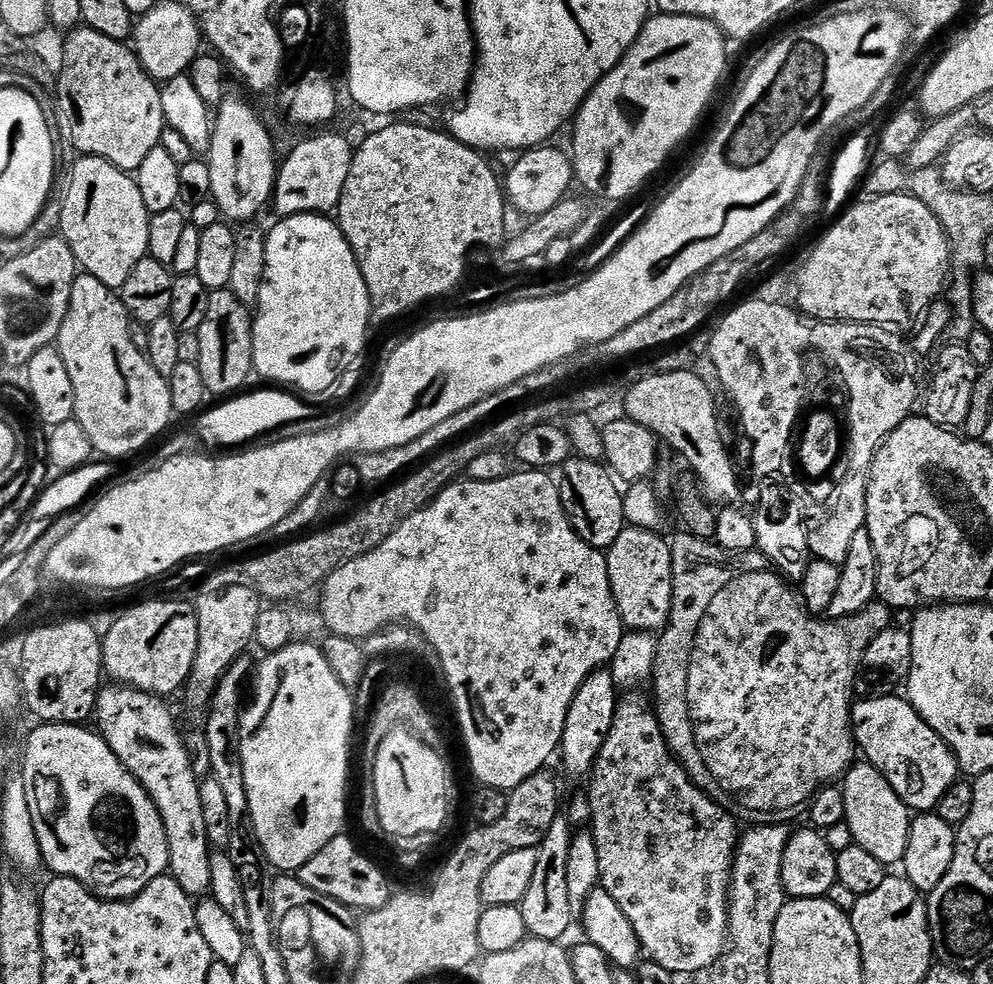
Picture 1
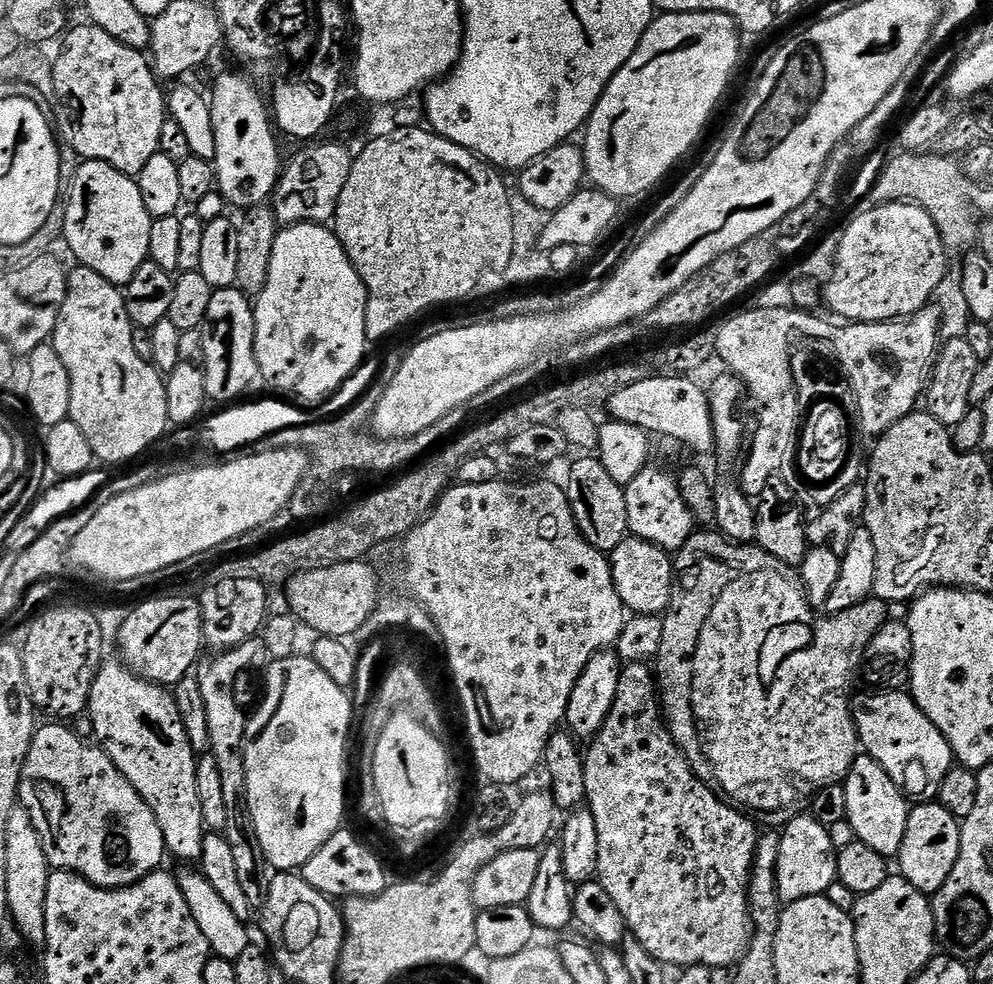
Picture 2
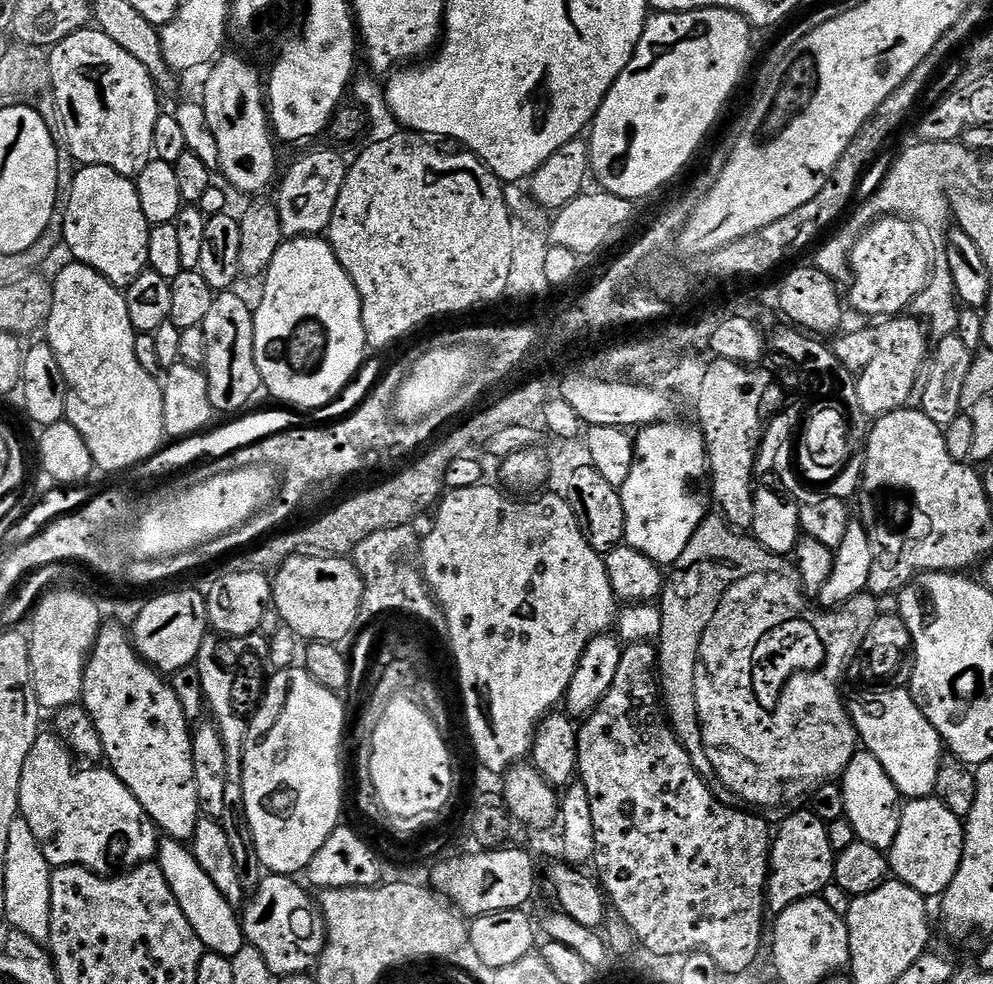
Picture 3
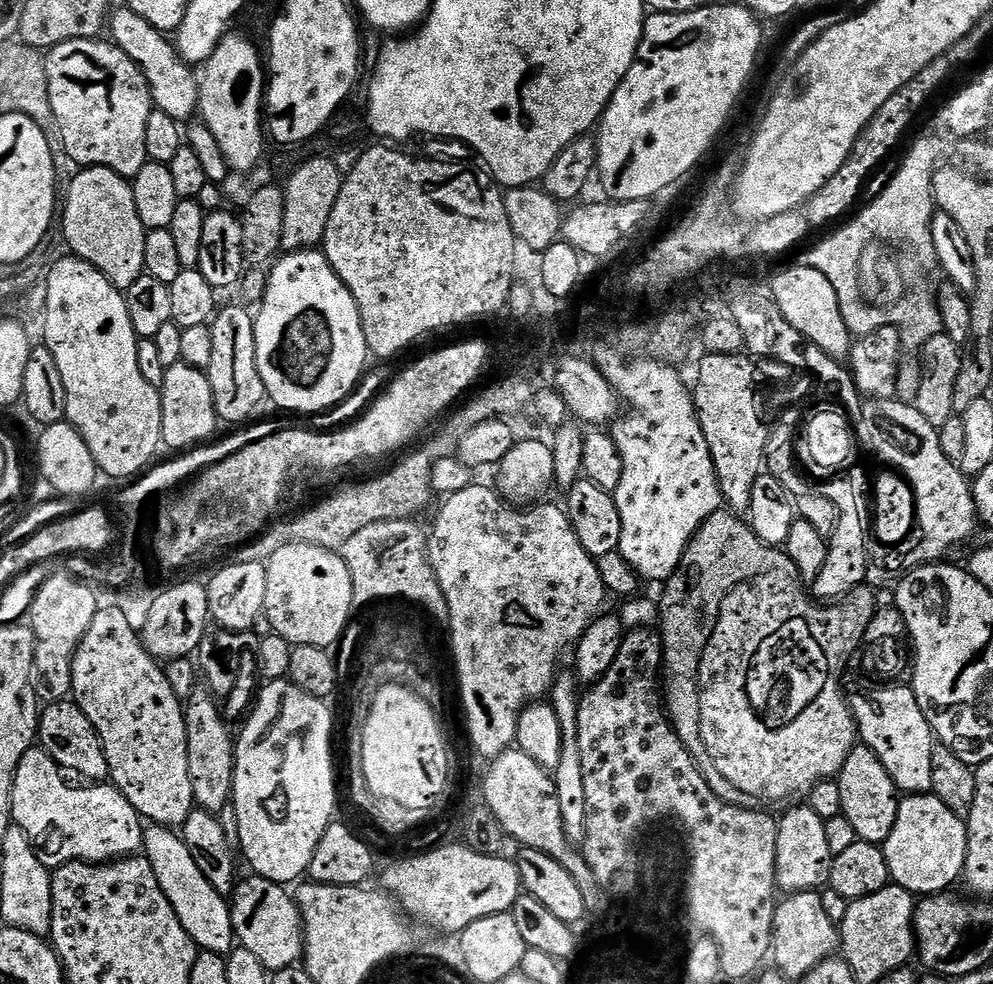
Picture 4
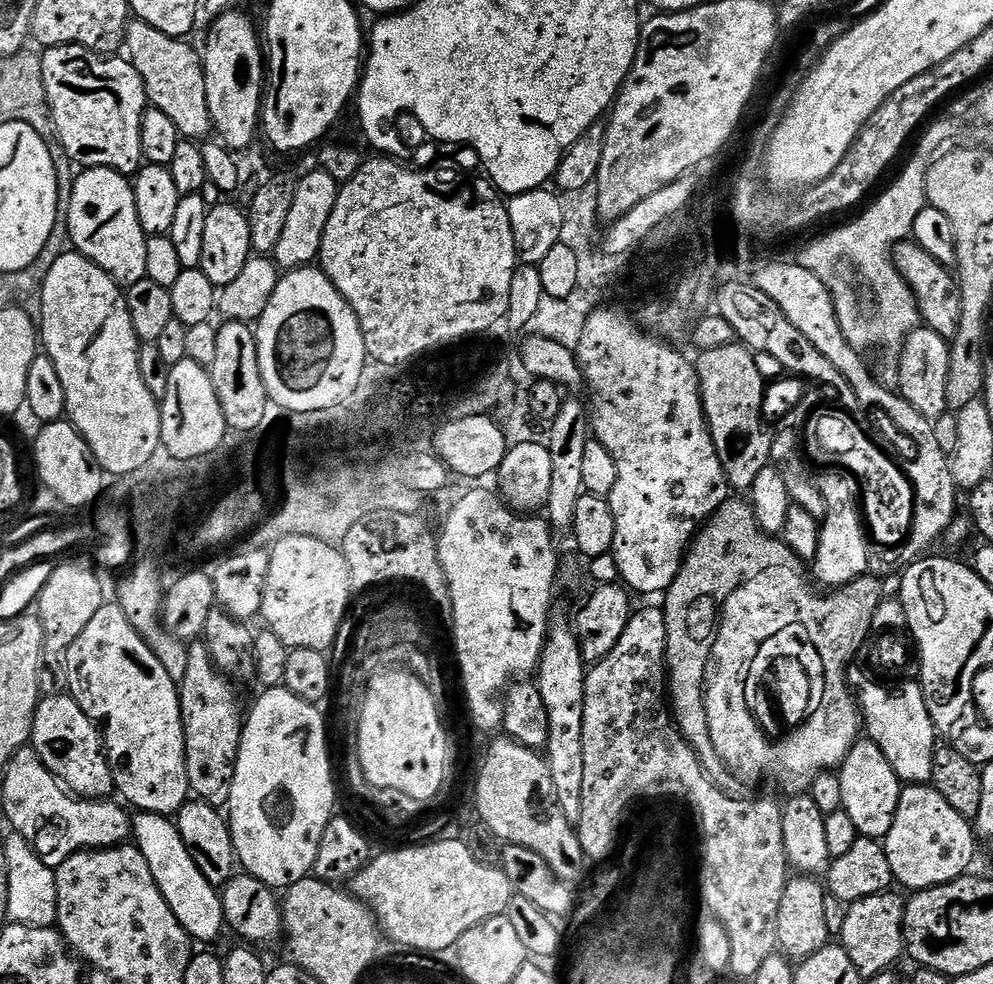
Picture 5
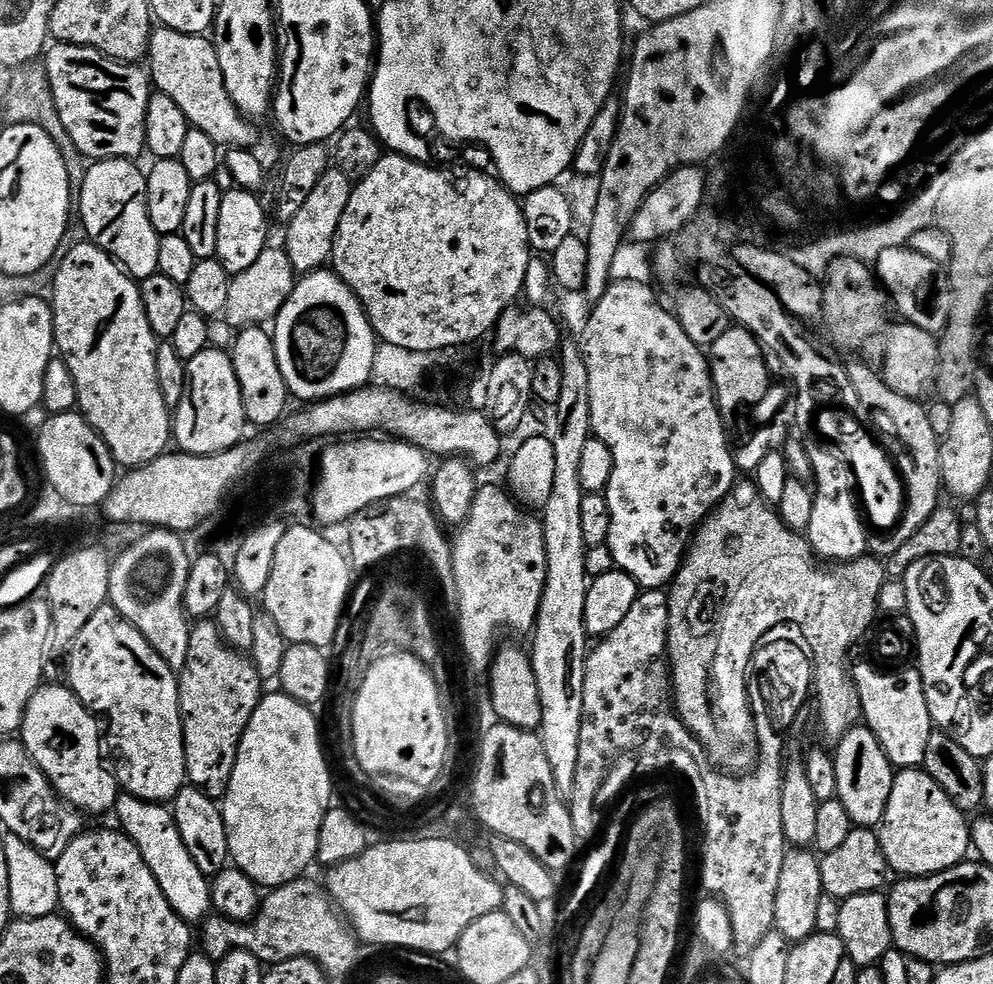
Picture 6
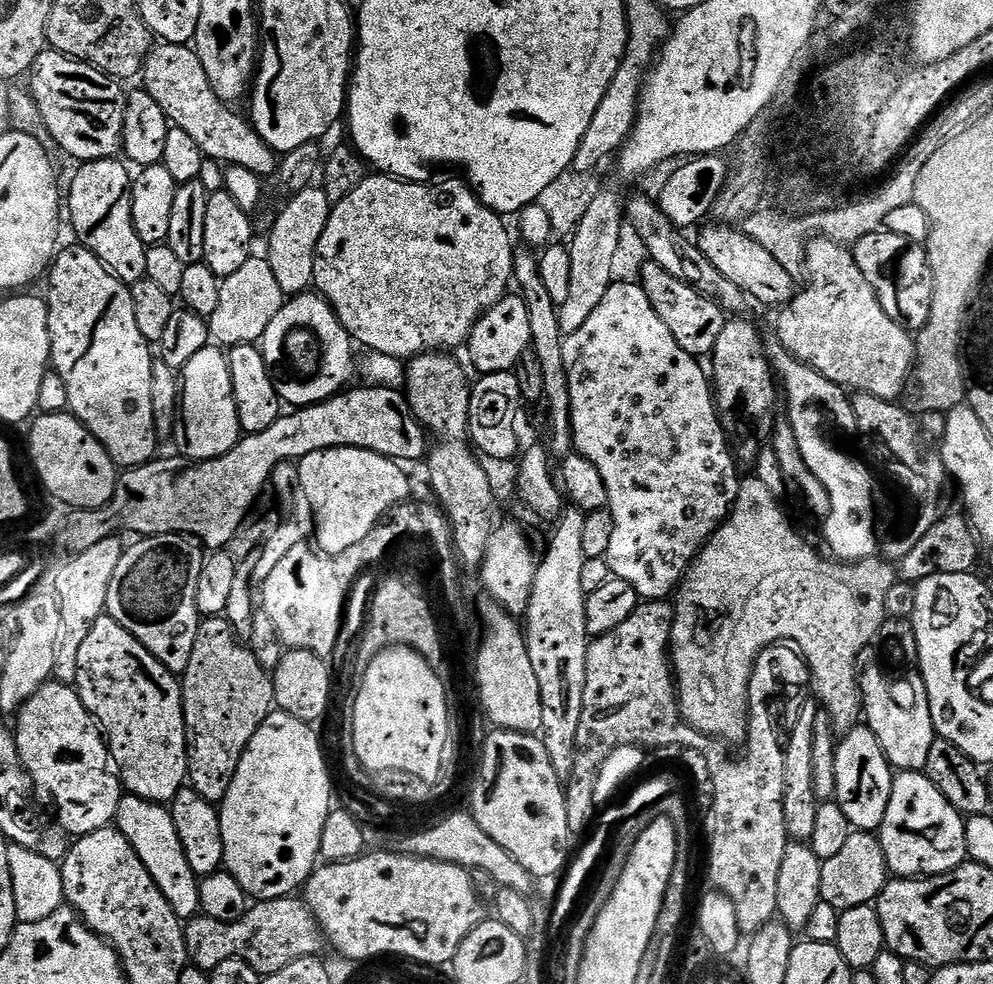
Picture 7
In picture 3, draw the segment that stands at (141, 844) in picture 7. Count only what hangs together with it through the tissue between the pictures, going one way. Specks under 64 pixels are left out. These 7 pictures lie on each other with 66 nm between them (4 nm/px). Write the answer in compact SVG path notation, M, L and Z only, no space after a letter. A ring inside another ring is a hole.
M161 839L158 844L158 863L174 898L178 898L178 906L182 906L182 914L186 914L186 922L194 926L194 934L204 943L209 953L231 957L238 954L246 946L244 926L237 909L218 894L218 886L210 882L206 870L198 866L191 847L187 843Z

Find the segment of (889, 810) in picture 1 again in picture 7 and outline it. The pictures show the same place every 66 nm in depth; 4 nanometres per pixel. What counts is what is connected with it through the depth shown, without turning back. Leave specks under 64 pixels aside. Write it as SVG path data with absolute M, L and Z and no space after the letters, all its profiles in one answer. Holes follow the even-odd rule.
M857 726L843 733L842 739L836 745L834 774L836 775L835 803L842 806L853 829L875 833L886 818L886 806L890 806L894 769L888 763L878 738L867 726Z

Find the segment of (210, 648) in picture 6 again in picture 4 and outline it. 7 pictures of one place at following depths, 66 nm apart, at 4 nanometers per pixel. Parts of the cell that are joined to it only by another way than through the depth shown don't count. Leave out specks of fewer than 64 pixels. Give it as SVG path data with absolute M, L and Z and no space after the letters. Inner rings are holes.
M197 690L184 709L186 734L188 735L188 765L190 782L194 790L197 809L219 814L232 798L234 770L236 769L236 745L234 732L216 709L217 701L207 691Z

